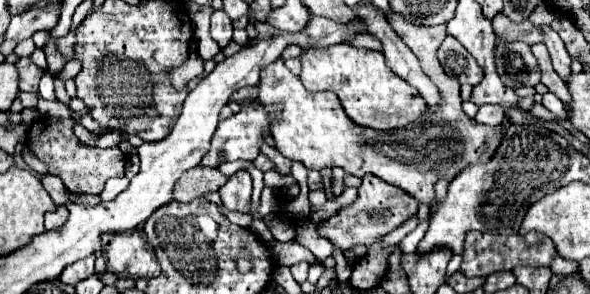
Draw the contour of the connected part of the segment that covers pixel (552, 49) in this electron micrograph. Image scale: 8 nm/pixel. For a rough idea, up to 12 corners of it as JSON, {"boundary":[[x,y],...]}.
{"boundary":[[550,24],[540,26],[554,70],[570,76],[570,54]]}

